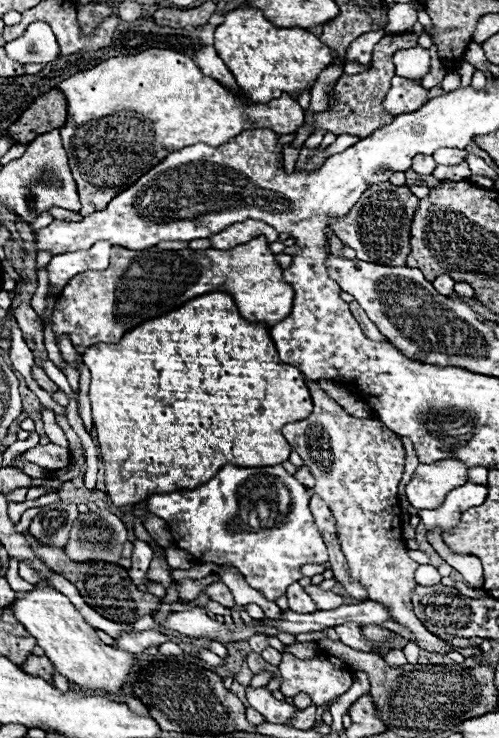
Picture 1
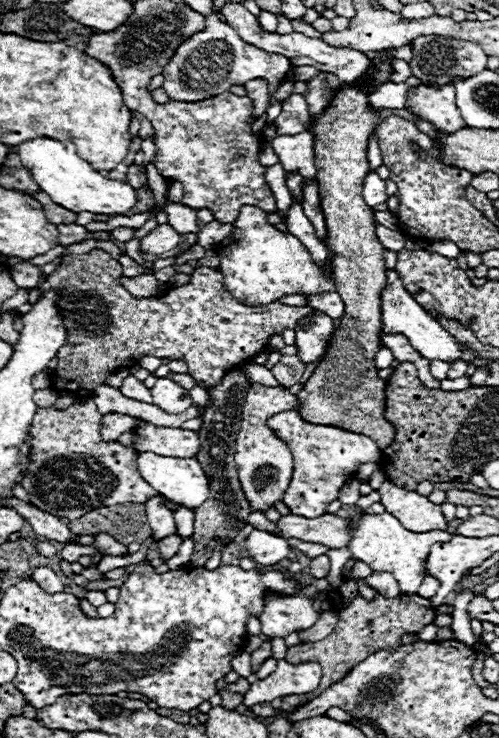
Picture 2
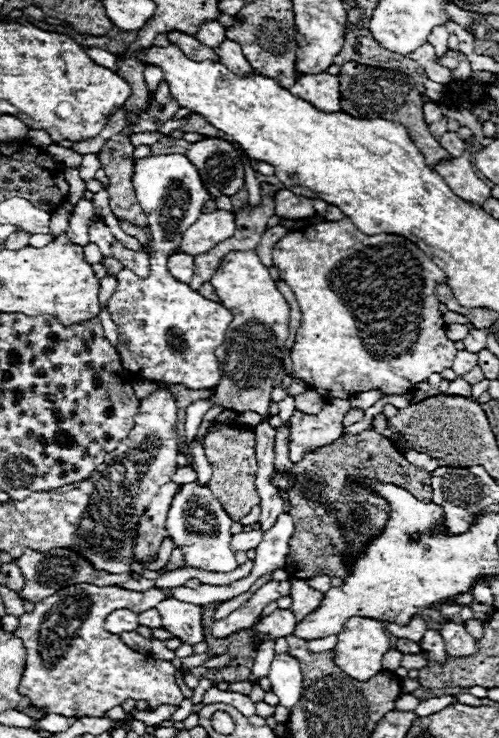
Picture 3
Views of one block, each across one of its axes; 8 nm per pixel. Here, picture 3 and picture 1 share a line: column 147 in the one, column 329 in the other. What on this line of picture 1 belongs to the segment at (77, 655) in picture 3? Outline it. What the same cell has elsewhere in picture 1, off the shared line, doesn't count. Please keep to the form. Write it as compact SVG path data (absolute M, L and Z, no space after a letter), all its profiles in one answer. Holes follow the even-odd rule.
M314 584L306 586L304 590L306 590L306 594L316 602L318 610L334 610L334 608L338 608L338 606L346 604L346 600L344 600L342 596L338 596L338 594L334 594L334 592L320 590L320 588L318 588L318 586L314 586ZM284 652L282 662L278 664L278 674L280 674L280 692L284 696L294 698L296 694L304 692L312 698L312 702L316 706L332 702L334 698L338 698L340 694L344 694L352 686L352 670L344 662L340 662L338 658L328 658L326 654L314 656L308 660L300 660L300 658Z

